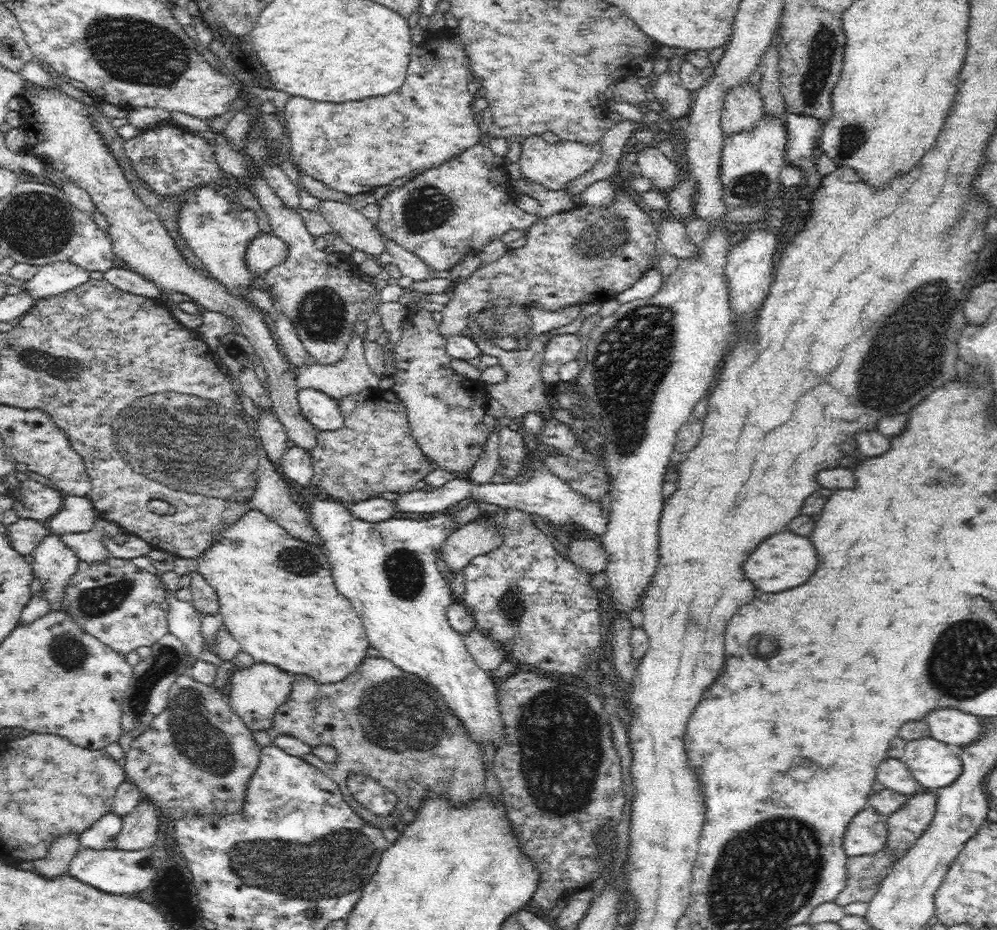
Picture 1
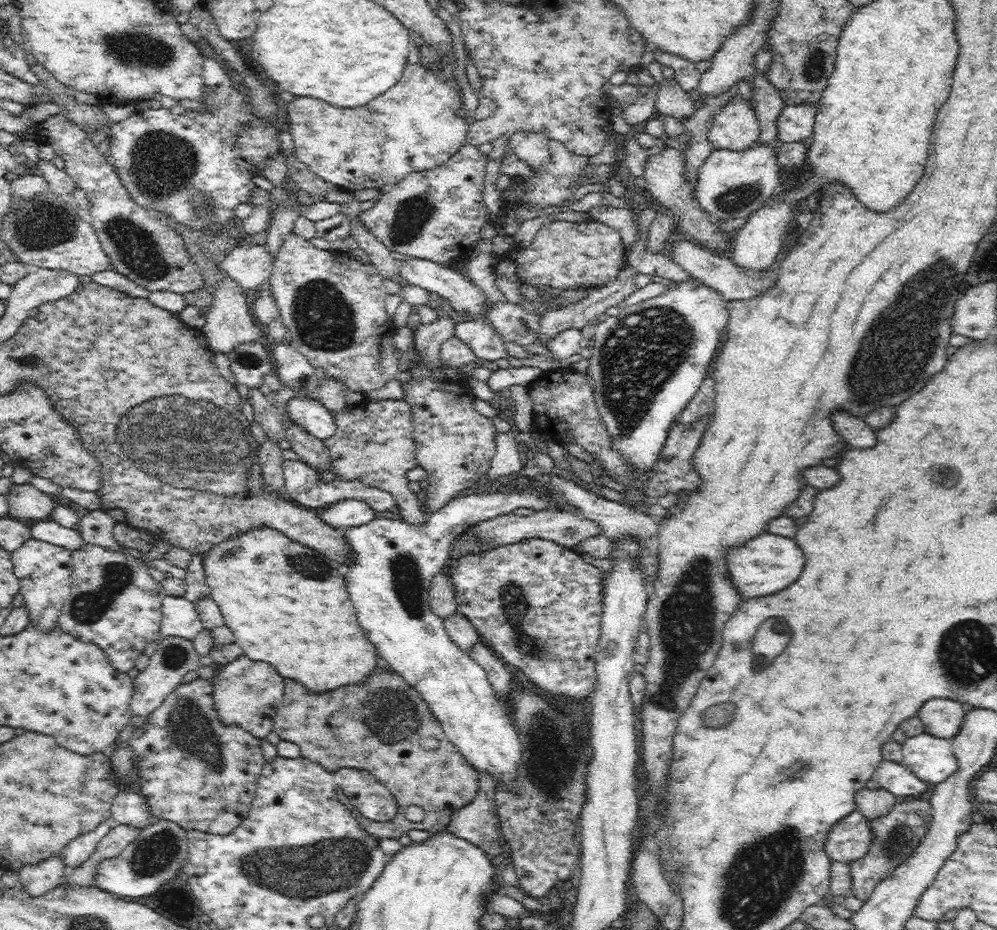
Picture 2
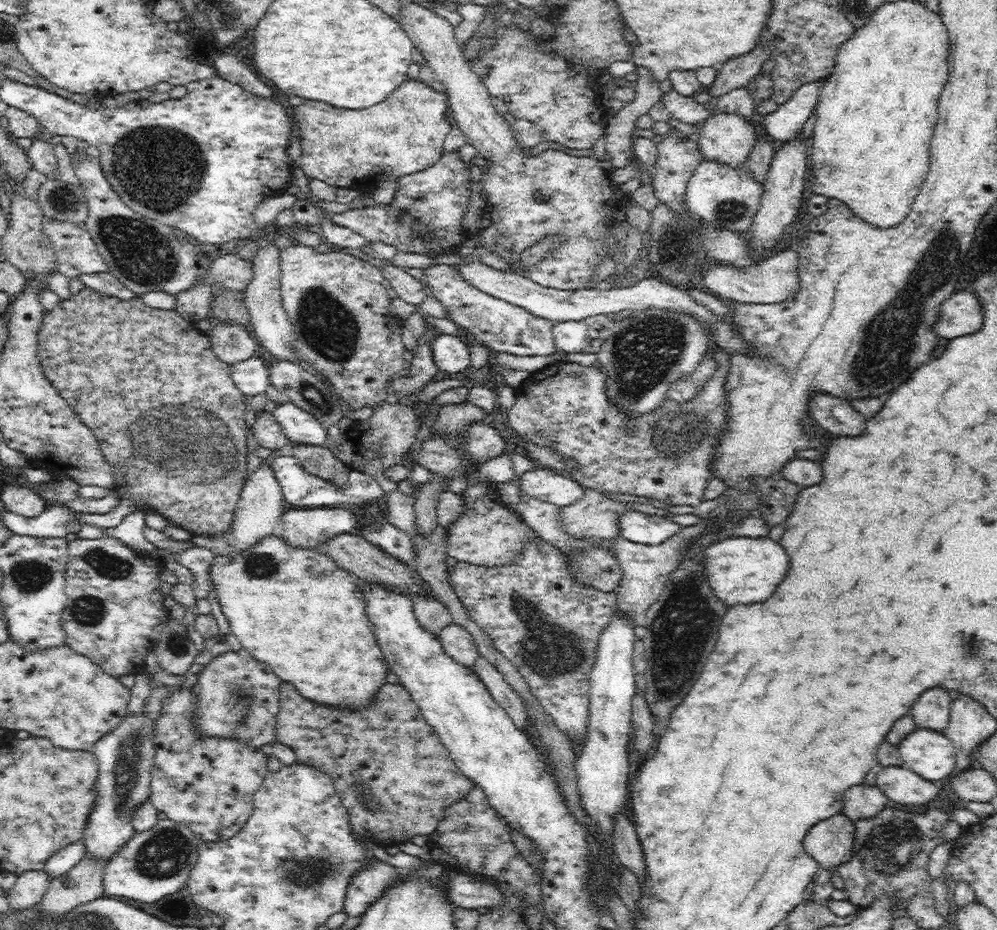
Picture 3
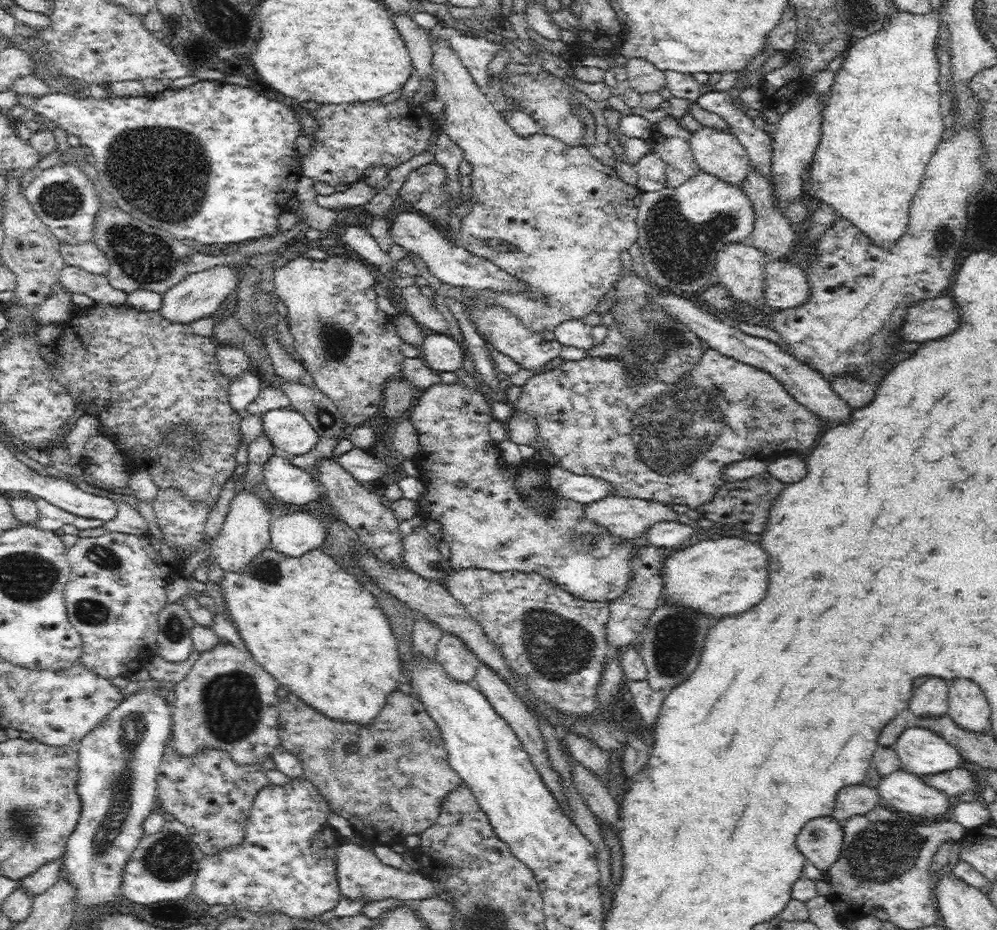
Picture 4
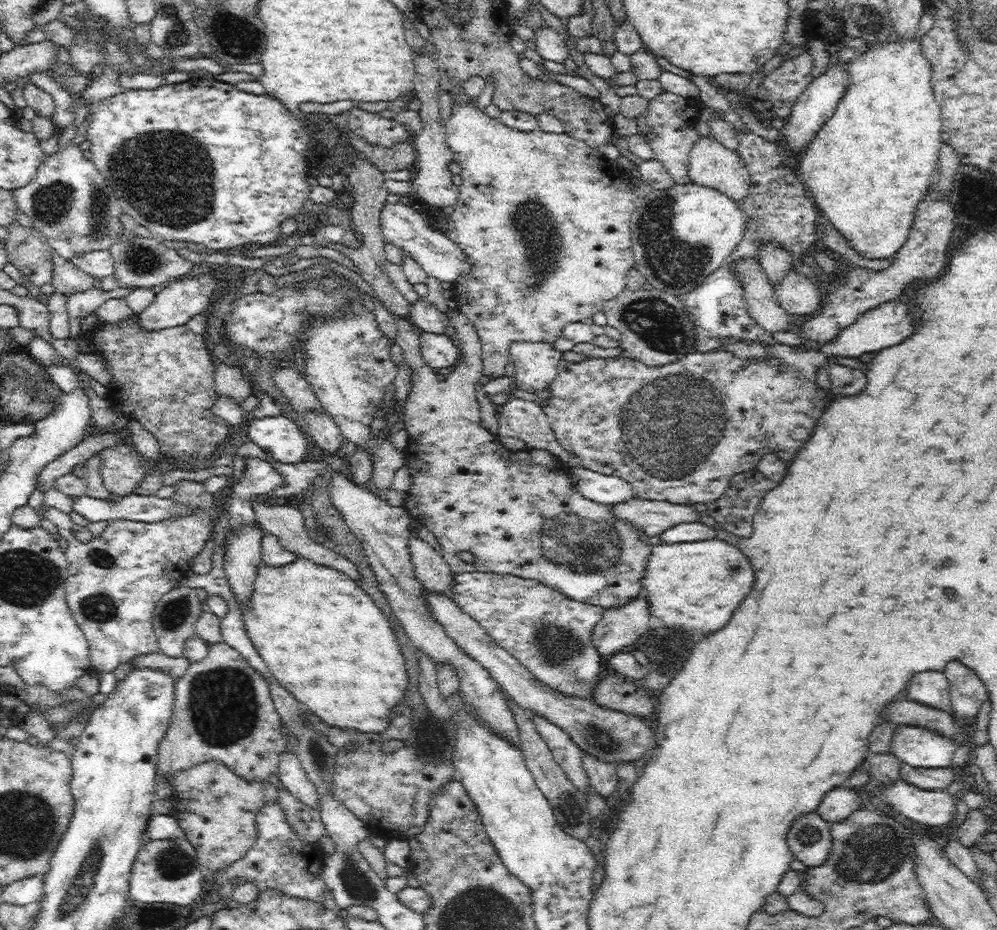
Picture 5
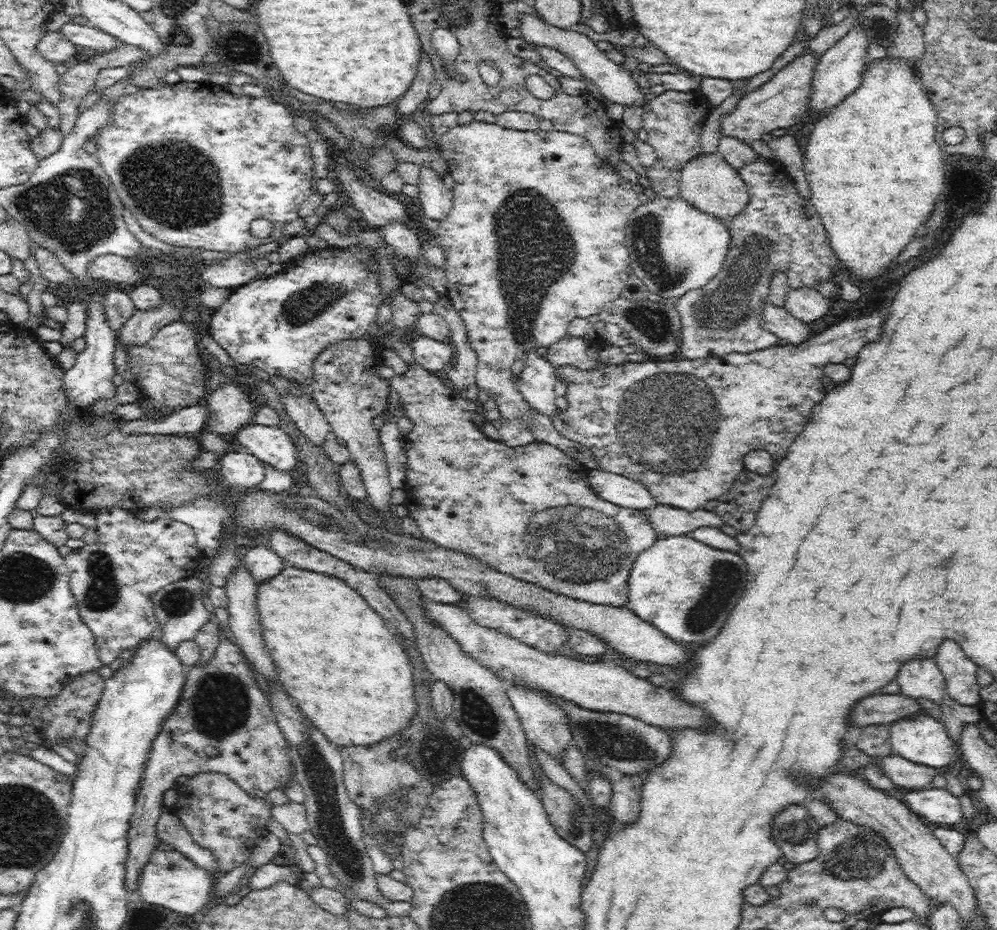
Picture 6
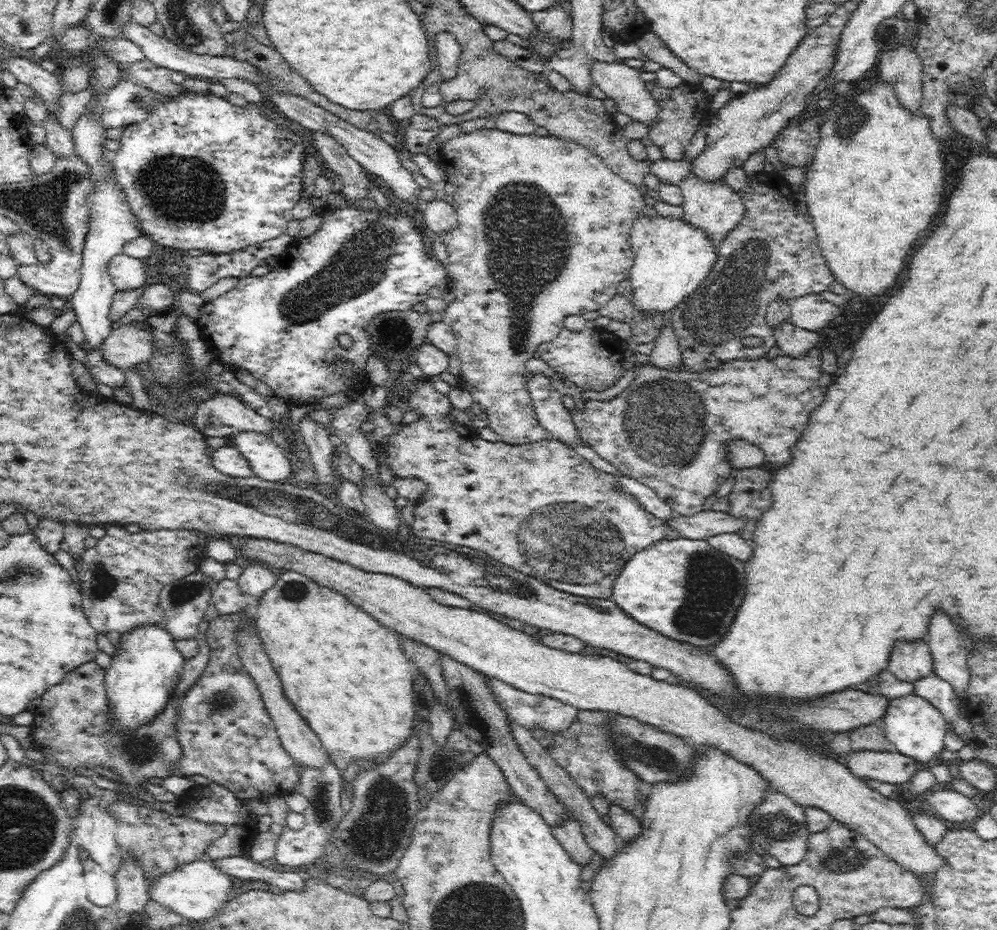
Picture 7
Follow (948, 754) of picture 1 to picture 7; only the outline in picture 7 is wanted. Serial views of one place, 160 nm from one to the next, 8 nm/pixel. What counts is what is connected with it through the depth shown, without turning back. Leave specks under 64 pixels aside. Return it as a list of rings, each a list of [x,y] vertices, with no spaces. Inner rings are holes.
[[[916,694],[890,700],[890,706],[881,724],[889,742],[894,744],[900,753],[919,762],[928,763],[945,750],[944,738],[949,731],[947,720],[933,704]]]

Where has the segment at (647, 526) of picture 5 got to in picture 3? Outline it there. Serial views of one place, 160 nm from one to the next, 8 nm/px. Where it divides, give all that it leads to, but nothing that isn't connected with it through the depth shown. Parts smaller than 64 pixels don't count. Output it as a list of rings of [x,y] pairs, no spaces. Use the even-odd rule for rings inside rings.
[[[587,488],[580,500],[561,507],[559,519],[565,531],[579,540],[612,540],[621,534],[618,519],[628,509],[624,503]]]

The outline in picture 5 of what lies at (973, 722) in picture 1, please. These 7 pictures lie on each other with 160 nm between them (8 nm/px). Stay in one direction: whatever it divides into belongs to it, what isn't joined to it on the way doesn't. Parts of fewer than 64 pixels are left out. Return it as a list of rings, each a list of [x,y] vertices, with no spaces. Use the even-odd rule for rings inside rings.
[[[928,670],[928,672],[914,674],[906,692],[909,700],[946,711],[956,718],[951,712],[949,680],[943,671]]]

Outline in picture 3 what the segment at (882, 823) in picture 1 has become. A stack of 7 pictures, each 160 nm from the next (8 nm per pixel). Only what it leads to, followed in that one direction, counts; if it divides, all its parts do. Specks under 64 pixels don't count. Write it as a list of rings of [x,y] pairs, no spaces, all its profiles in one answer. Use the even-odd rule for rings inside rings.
[[[844,813],[820,821],[804,837],[804,850],[822,869],[834,870],[852,858],[856,826]]]

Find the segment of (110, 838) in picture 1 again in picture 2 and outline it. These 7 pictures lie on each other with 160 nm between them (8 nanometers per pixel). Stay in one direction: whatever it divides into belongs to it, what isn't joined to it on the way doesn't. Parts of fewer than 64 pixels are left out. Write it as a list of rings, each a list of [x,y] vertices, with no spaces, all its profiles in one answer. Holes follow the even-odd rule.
[[[106,820],[92,832],[82,834],[75,840],[70,841],[60,853],[64,865],[79,867],[96,850],[98,842],[109,834],[113,825],[112,821]]]

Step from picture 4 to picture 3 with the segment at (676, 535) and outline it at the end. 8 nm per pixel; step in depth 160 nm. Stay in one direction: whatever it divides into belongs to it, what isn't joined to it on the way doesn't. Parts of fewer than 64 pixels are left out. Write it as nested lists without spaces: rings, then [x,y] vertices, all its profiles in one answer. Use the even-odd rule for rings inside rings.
[[[628,509],[618,519],[621,535],[632,542],[657,545],[673,537],[682,526],[659,515]]]

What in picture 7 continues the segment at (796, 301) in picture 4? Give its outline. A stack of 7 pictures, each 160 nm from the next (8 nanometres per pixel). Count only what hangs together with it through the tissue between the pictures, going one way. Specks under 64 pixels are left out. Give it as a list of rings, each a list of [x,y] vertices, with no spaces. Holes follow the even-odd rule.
[[[810,293],[788,302],[790,307],[790,316],[788,320],[794,326],[817,331],[824,328],[838,314],[838,308],[835,304],[828,302],[824,296],[819,293]]]

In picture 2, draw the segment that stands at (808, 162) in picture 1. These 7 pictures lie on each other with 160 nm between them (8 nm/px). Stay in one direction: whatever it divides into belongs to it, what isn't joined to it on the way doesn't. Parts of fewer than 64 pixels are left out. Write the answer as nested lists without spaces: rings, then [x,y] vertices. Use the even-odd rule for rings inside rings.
[[[808,103],[785,106],[776,122],[780,143],[801,142],[808,146],[813,140],[813,126],[818,108]]]

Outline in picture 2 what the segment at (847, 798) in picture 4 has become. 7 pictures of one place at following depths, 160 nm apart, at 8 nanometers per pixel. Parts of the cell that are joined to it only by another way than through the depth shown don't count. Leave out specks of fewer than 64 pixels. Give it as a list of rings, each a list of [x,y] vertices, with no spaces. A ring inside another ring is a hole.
[[[864,787],[856,792],[854,803],[856,810],[862,812],[862,815],[871,821],[888,814],[896,804],[896,797],[882,787],[873,790]]]

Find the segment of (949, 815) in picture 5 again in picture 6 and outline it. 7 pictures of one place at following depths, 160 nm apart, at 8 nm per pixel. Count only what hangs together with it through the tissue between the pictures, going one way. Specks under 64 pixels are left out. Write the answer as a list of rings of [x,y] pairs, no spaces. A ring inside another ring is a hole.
[[[944,788],[911,789],[903,800],[926,822],[952,825],[964,818],[962,799]]]

